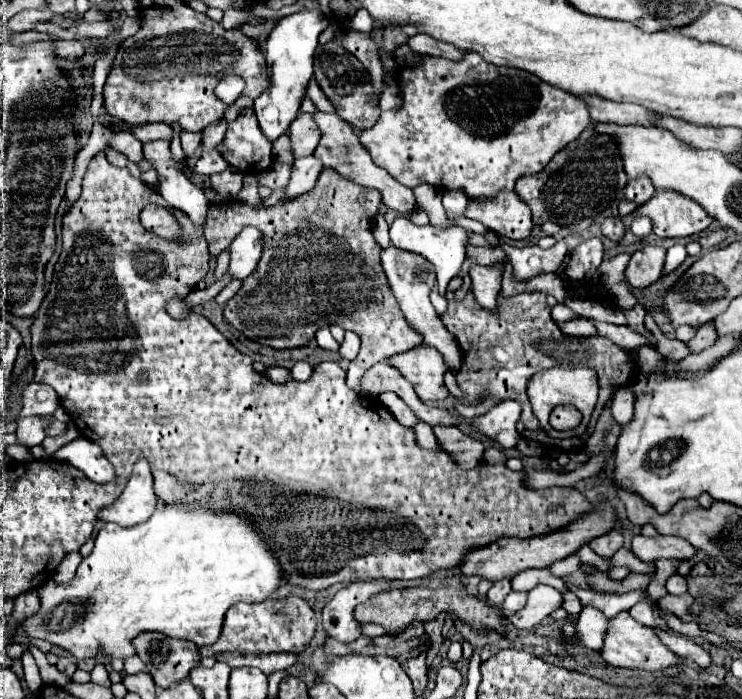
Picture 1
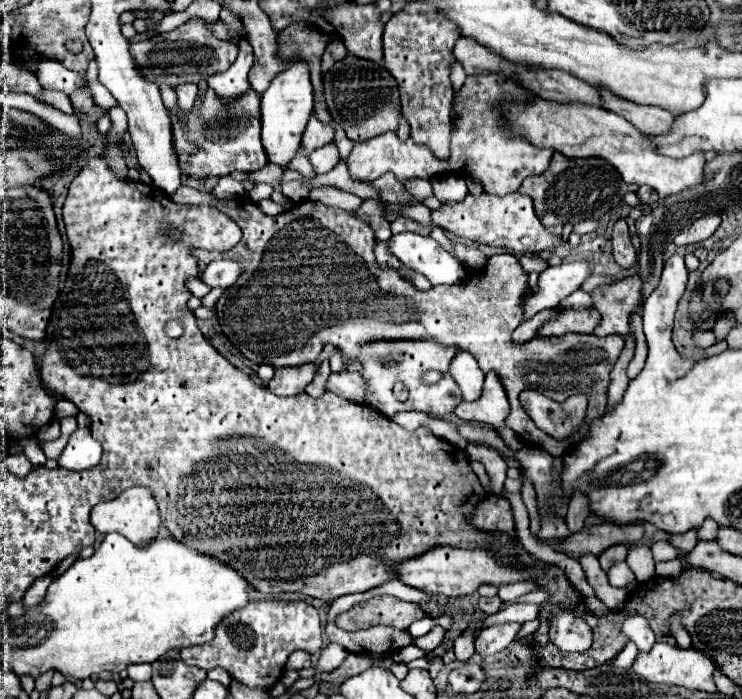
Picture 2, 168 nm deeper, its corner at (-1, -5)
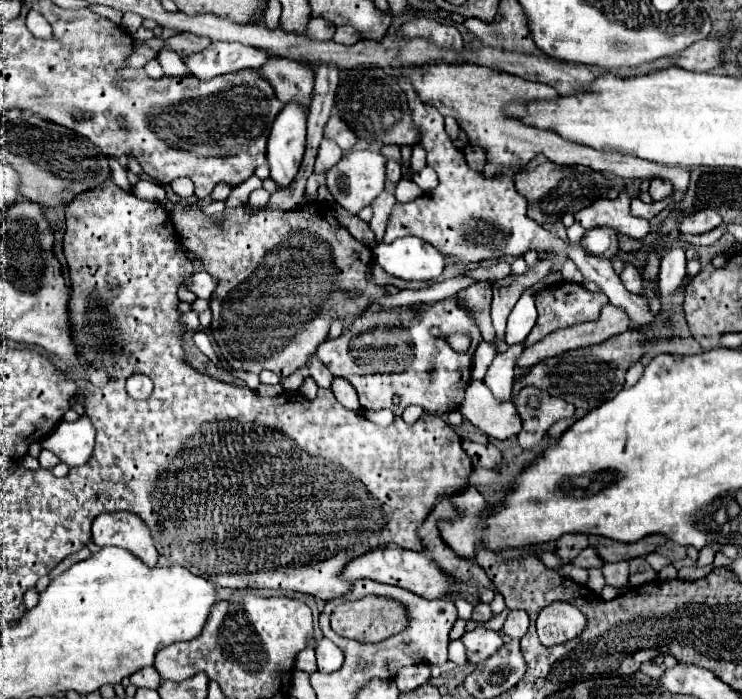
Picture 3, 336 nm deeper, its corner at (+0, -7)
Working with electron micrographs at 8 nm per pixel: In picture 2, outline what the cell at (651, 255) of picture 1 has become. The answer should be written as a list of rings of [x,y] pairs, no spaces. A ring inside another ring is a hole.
[[[635,274],[623,280],[615,280],[613,284],[595,288],[591,292],[591,300],[601,312],[601,322],[593,330],[595,336],[627,336],[629,314],[641,302],[641,284],[641,278]]]

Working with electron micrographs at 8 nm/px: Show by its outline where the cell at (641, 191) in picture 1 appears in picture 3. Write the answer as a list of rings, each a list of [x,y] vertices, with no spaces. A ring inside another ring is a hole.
[[[654,178],[654,180],[650,180],[650,190],[648,192],[650,192],[652,200],[658,202],[658,200],[664,200],[672,194],[672,186],[670,186],[670,182],[662,182],[662,180]]]

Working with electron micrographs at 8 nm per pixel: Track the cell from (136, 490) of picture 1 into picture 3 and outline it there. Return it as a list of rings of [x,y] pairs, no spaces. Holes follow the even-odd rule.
[[[104,512],[92,522],[92,540],[98,546],[122,546],[134,556],[142,558],[148,566],[158,560],[152,530],[134,512]]]

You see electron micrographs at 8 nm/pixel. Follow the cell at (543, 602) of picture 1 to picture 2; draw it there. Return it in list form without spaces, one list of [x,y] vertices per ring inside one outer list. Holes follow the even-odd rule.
[[[495,624],[483,628],[475,640],[477,652],[485,658],[489,654],[497,654],[505,650],[515,640],[519,628],[521,628],[519,624]]]

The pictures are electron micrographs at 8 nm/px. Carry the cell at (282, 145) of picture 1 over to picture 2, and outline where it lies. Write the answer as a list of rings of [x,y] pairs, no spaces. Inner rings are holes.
[[[297,154],[291,162],[289,162],[289,166],[287,168],[291,168],[291,170],[297,170],[301,176],[305,176],[305,178],[315,178],[315,172],[313,172],[313,168],[311,168],[311,162],[309,162],[309,158],[307,156],[303,156],[303,154]]]

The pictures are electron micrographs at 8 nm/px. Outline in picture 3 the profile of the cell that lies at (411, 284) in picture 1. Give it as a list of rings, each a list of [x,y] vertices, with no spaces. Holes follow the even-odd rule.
[[[470,380],[466,386],[466,398],[460,406],[462,416],[466,416],[476,428],[492,438],[510,438],[522,430],[522,420],[512,402],[494,400],[492,392],[482,380]]]

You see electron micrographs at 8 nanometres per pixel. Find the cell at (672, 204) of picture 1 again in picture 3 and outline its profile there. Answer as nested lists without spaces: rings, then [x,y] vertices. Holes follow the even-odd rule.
[[[700,210],[698,214],[682,220],[680,232],[684,236],[698,236],[698,234],[706,234],[714,228],[718,228],[722,224],[722,218],[718,216],[716,210]]]

